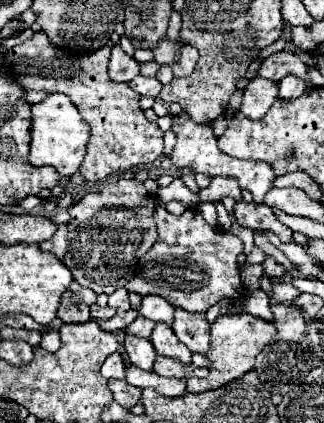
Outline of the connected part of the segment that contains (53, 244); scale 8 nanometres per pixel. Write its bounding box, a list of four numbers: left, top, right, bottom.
[40,224,68,258]

